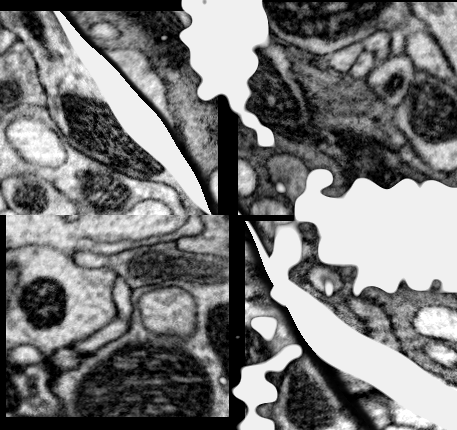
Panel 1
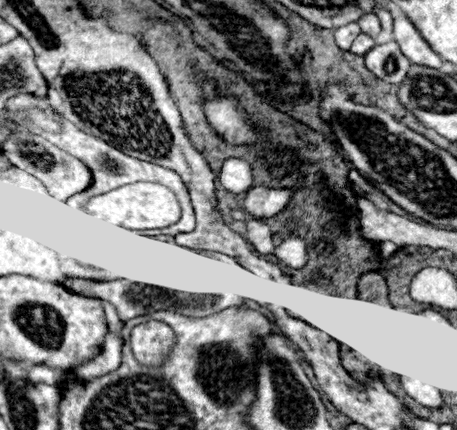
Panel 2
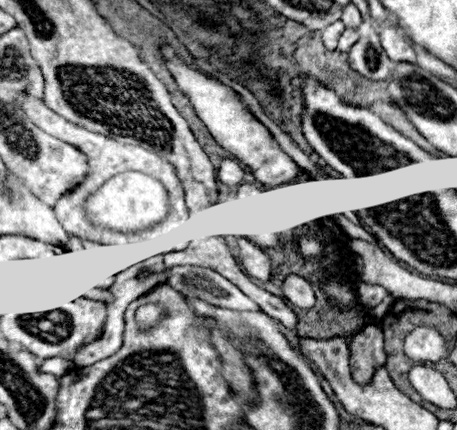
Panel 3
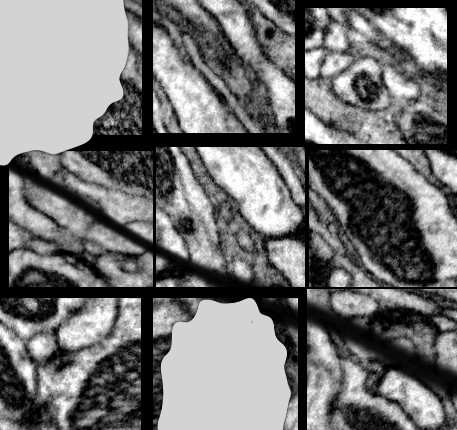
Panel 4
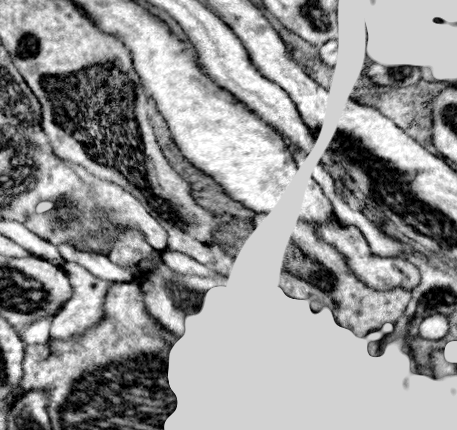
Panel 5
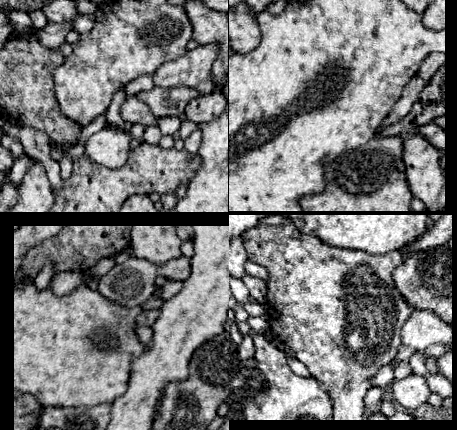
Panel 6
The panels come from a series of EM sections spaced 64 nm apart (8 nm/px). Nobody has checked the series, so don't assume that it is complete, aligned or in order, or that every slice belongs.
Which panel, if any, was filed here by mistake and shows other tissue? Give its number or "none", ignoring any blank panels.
6

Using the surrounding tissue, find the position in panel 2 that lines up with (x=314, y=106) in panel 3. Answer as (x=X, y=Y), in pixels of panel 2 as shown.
(x=326, y=94)

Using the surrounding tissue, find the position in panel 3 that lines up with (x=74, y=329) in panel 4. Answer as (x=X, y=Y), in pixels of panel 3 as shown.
(x=86, y=343)

